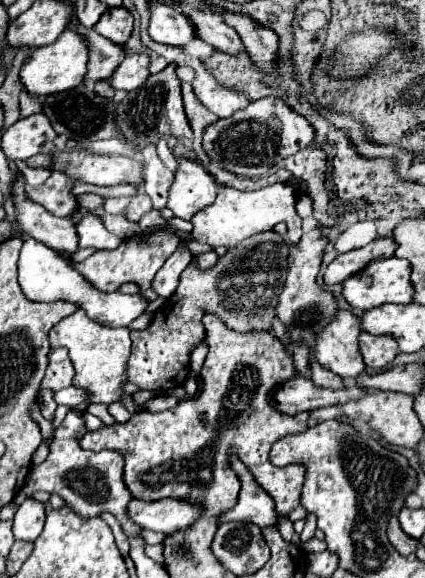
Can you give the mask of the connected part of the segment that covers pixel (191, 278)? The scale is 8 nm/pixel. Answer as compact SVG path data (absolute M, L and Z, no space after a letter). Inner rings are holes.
M265 231L237 247L231 247L227 255L219 259L217 267L209 271L201 271L195 261L189 263L181 273L177 291L155 313L153 323L143 331L131 331L133 347L127 361L129 383L151 391L165 391L183 385L189 373L189 351L203 339L203 313L215 313L221 319L233 315L235 323L227 325L237 331L271 329L277 295L281 293L287 275L287 253L287 241L273 231Z

